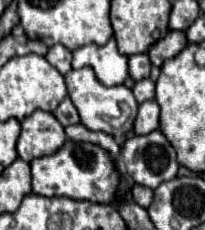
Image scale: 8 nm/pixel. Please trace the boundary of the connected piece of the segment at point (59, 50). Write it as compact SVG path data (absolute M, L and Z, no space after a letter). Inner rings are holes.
M53 45L45 57L61 75L67 75L71 71L71 51L63 45Z

